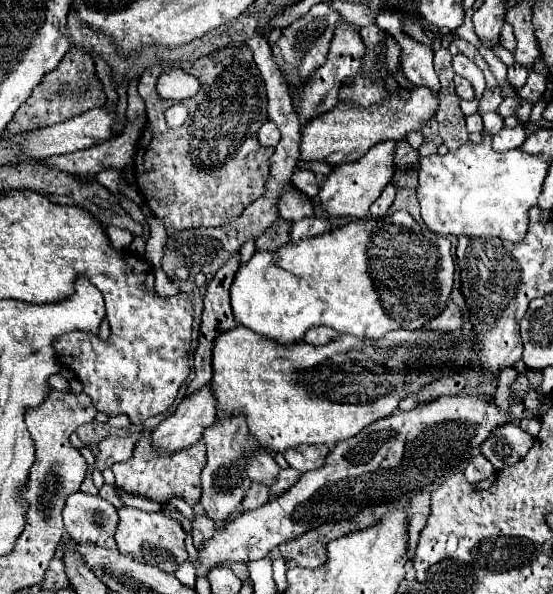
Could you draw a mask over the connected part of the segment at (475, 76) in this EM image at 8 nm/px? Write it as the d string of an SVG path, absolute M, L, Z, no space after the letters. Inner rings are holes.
M457 53L457 55L453 57L453 69L455 69L455 73L459 73L461 77L465 77L465 79L471 81L477 99L481 99L481 95L483 95L483 91L485 91L483 71L481 71L469 57L465 57L463 53Z

